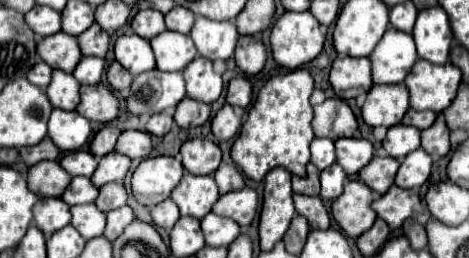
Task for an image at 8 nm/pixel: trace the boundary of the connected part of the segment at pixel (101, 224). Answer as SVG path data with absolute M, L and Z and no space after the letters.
M81 204L71 208L71 226L85 238L91 240L103 234L105 228L105 214L97 210L95 204Z

